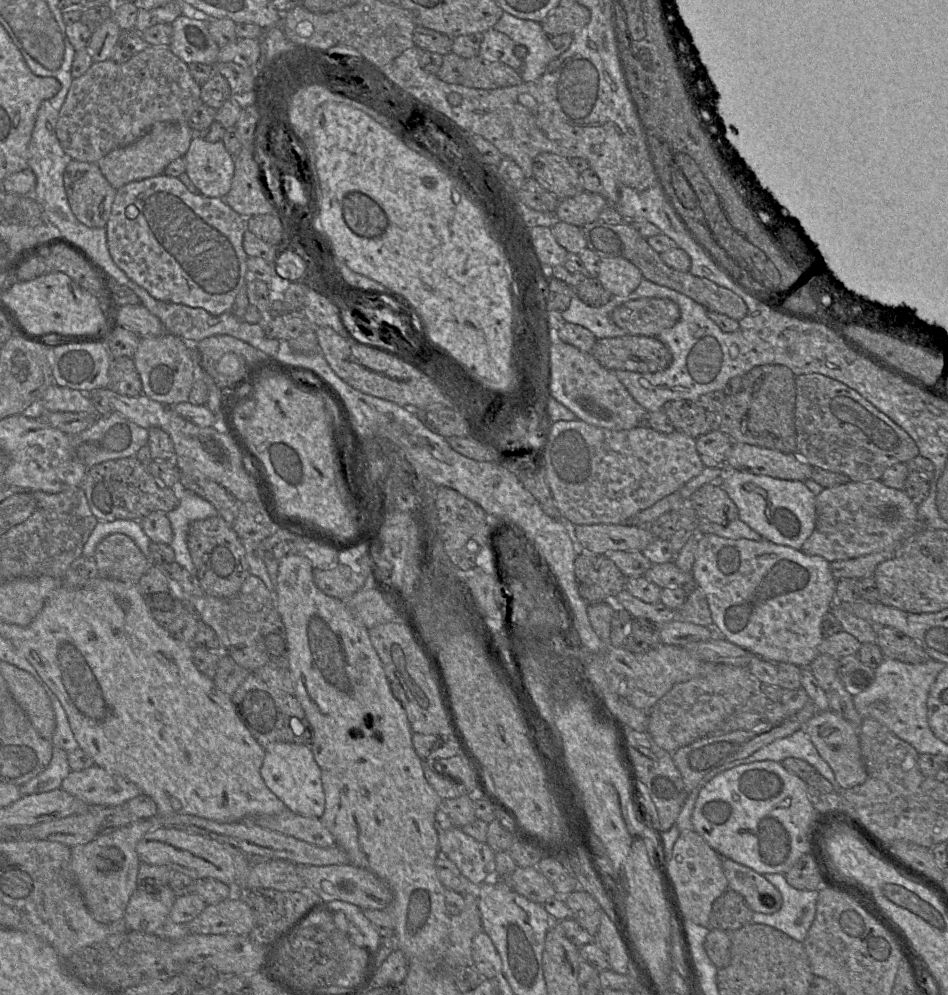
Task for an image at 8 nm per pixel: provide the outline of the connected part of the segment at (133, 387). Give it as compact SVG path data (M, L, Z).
M122 356L112 359L109 368L108 388L127 396L142 394L142 381L133 358Z

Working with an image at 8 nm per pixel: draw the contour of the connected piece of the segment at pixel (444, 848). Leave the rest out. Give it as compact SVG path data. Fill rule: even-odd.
M455 827L438 833L439 852L444 854L459 869L461 874L473 884L482 884L487 876L496 875L495 852L485 843L462 832Z

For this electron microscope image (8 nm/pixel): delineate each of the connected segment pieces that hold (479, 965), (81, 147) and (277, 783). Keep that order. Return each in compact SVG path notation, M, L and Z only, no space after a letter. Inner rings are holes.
M481 931L472 941L473 967L484 979L502 974L502 960L489 936Z
M149 45L143 51L133 54L133 56L124 63L117 63L112 59L104 60L102 62L94 62L90 68L79 78L72 80L65 102L63 103L56 125L56 135L59 143L66 154L73 160L97 163L105 155L113 150L122 148L133 144L141 138L152 126L158 123L172 123L172 122L188 122L191 114L201 104L201 90L200 85L192 77L188 64L176 56L167 46L151 46Z
M276 743L265 749L260 774L267 787L290 811L305 817L320 818L325 810L325 793L321 769L311 747L295 743Z

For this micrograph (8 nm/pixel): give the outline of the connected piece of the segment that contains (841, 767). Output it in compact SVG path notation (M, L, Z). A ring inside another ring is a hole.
M832 710L817 712L802 729L809 735L820 756L832 769L842 789L853 788L866 781L867 772L860 749L859 729Z

